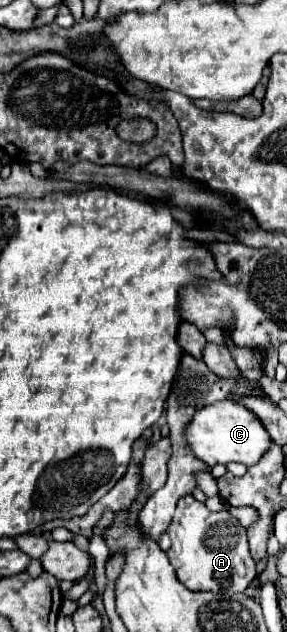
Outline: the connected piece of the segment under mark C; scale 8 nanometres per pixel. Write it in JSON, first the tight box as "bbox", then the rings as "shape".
{"bbox":[185,398,271,468],"shape":[[[229,398],[199,408],[191,426],[185,432],[185,440],[191,444],[195,456],[209,466],[241,462],[249,468],[255,462],[259,462],[263,454],[271,448],[271,436],[263,428],[263,422],[243,404],[235,404]]]}

